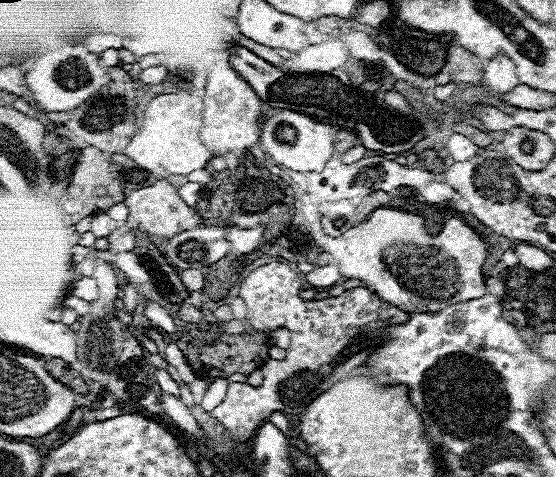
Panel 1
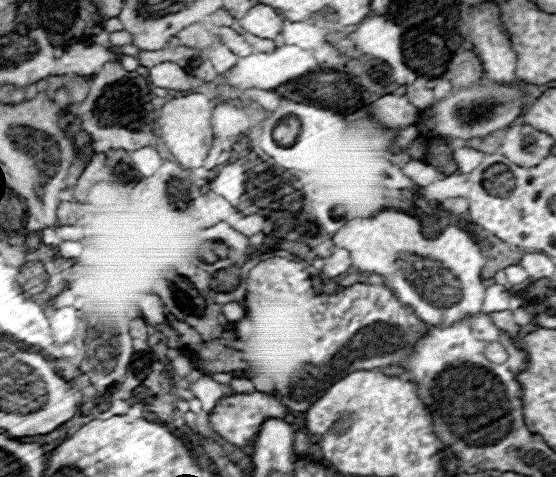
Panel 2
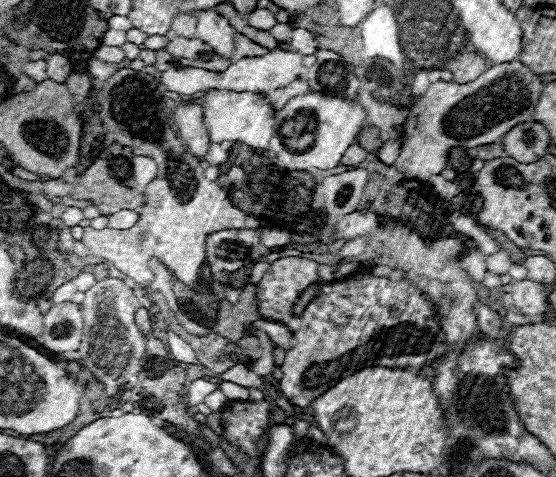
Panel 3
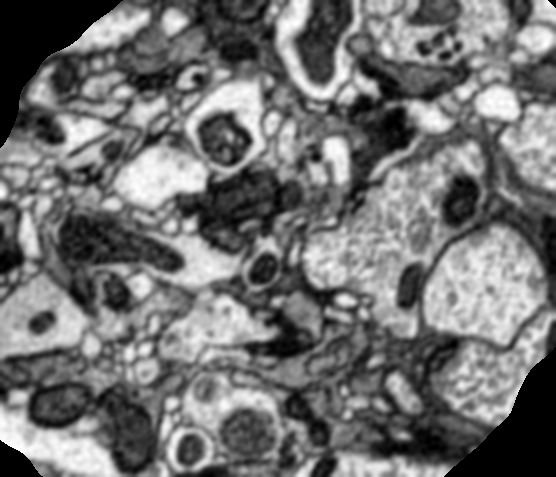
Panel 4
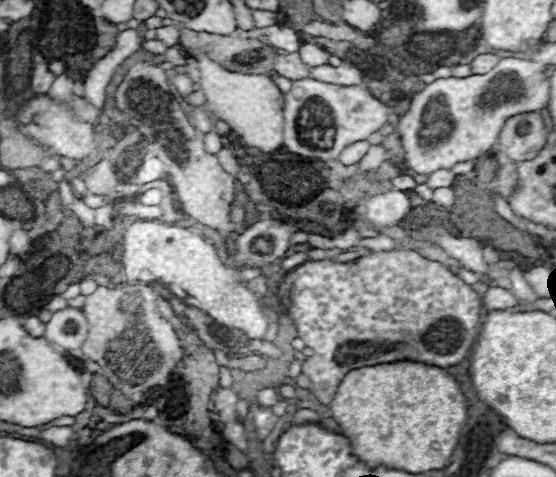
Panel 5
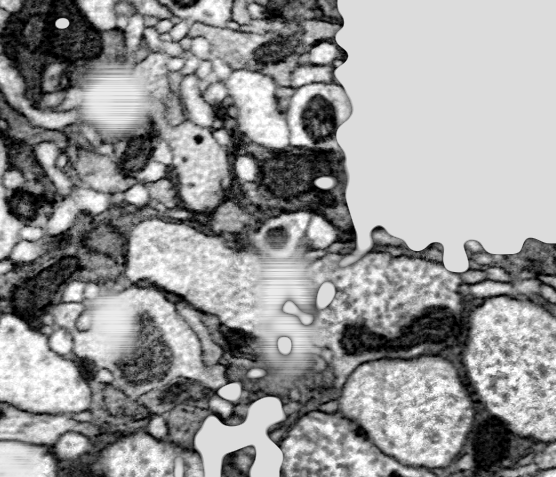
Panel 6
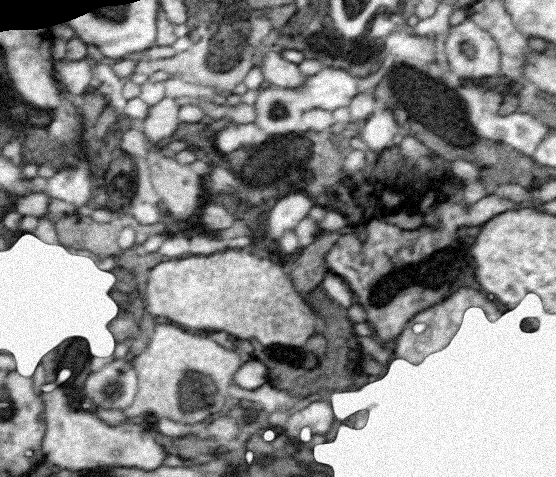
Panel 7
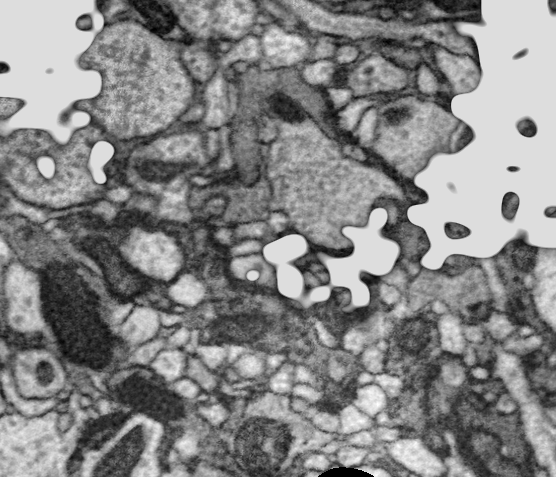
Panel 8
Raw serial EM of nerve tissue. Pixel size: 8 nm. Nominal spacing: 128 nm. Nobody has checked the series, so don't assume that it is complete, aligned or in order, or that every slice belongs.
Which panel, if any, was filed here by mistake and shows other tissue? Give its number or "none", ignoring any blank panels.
none

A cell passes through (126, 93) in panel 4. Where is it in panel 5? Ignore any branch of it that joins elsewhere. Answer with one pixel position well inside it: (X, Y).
(263, 20)

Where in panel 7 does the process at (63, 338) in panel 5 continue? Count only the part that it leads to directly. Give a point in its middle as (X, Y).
(115, 418)

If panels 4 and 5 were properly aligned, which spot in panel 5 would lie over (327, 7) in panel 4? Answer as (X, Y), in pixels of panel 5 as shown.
(476, 109)

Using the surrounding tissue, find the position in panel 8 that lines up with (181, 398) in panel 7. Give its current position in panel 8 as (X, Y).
(416, 113)

